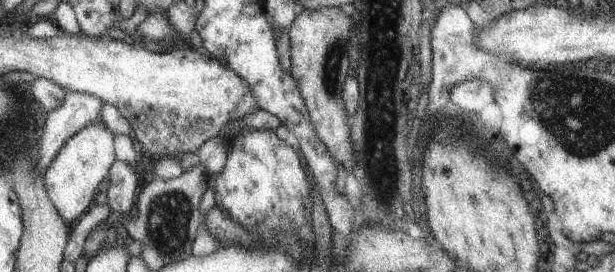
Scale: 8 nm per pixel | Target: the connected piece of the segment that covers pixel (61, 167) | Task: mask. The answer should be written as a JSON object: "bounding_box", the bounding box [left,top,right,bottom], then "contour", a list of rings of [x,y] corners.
{"bounding_box":[43,117,114,223],"contour":[[[99,117],[80,131],[70,136],[57,151],[53,160],[43,173],[45,175],[45,188],[50,203],[61,215],[66,223],[74,221],[80,213],[95,199],[96,187],[108,173],[108,167],[114,161],[114,147],[112,147],[112,132],[102,127]]]}

